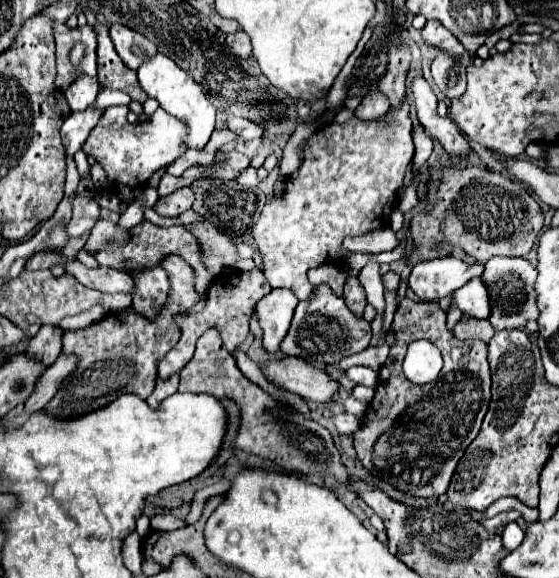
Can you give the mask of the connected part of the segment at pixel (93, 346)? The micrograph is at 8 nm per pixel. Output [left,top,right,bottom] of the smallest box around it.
[45,257,199,417]

